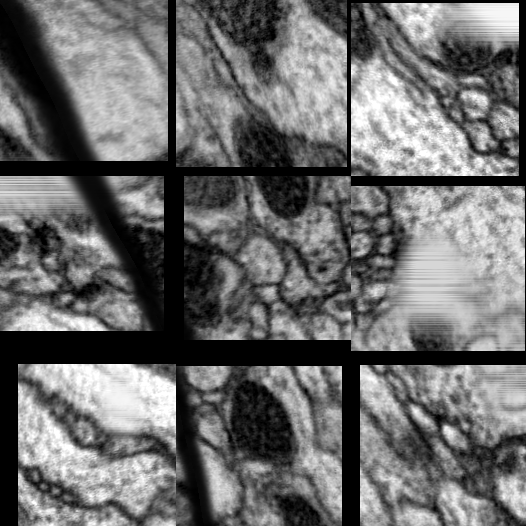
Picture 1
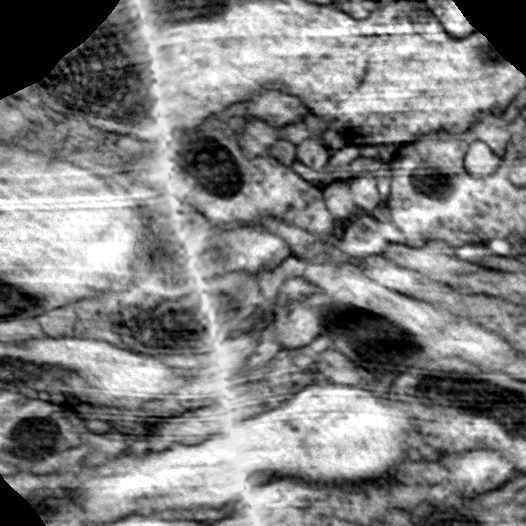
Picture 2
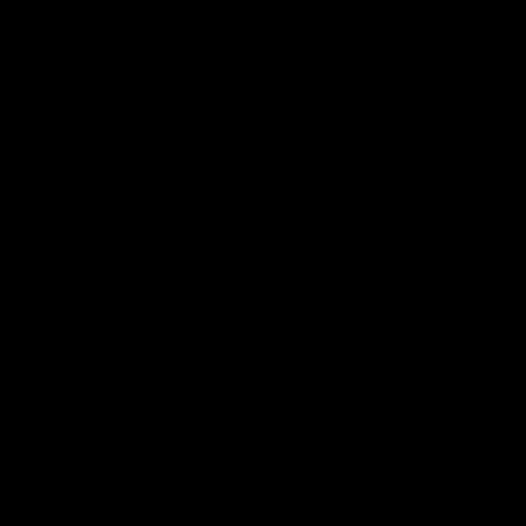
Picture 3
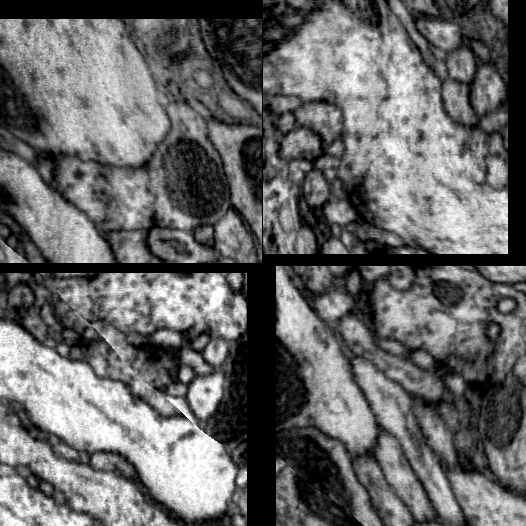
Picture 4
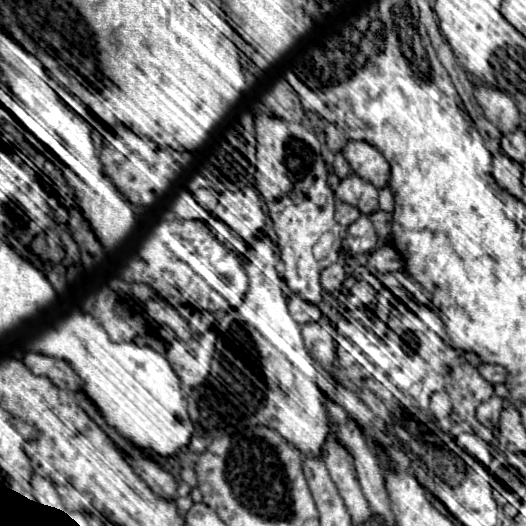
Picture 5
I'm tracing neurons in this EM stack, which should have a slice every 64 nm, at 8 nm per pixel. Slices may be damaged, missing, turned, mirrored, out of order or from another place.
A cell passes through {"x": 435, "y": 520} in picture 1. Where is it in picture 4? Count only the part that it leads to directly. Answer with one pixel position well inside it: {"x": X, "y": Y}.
{"x": 396, "y": 469}

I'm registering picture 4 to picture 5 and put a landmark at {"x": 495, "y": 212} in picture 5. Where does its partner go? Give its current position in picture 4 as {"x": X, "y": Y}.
{"x": 453, "y": 150}

